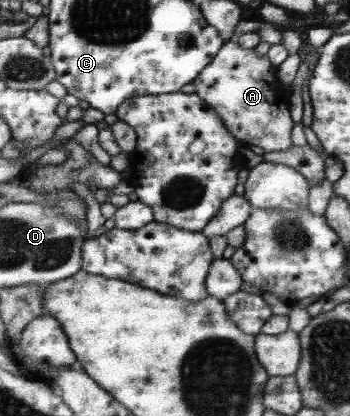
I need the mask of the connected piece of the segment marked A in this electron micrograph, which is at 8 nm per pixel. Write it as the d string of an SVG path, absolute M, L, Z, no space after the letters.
M226 40L216 53L216 58L200 72L192 84L194 93L217 112L238 142L257 145L264 152L285 151L291 147L289 113L269 113L287 111L283 107L287 97L279 95L281 85L275 83L275 73L266 55L259 57L254 49L241 49L235 40Z

